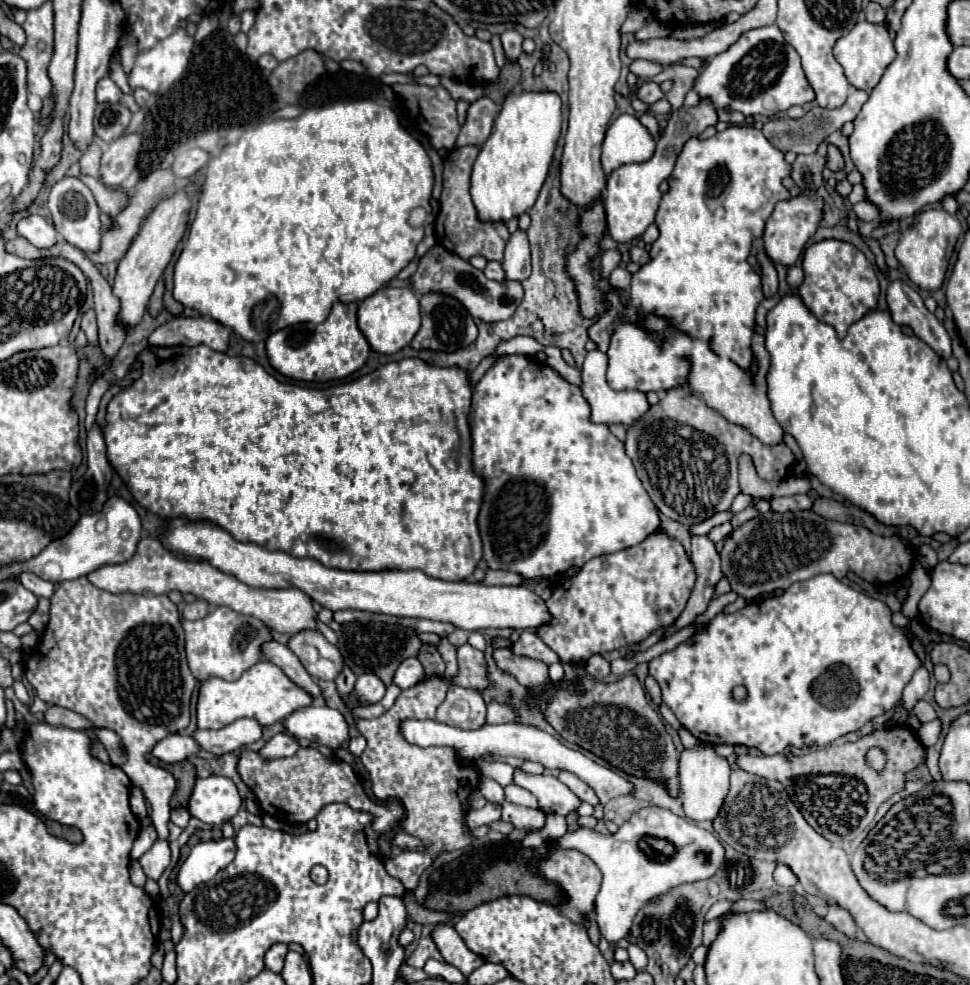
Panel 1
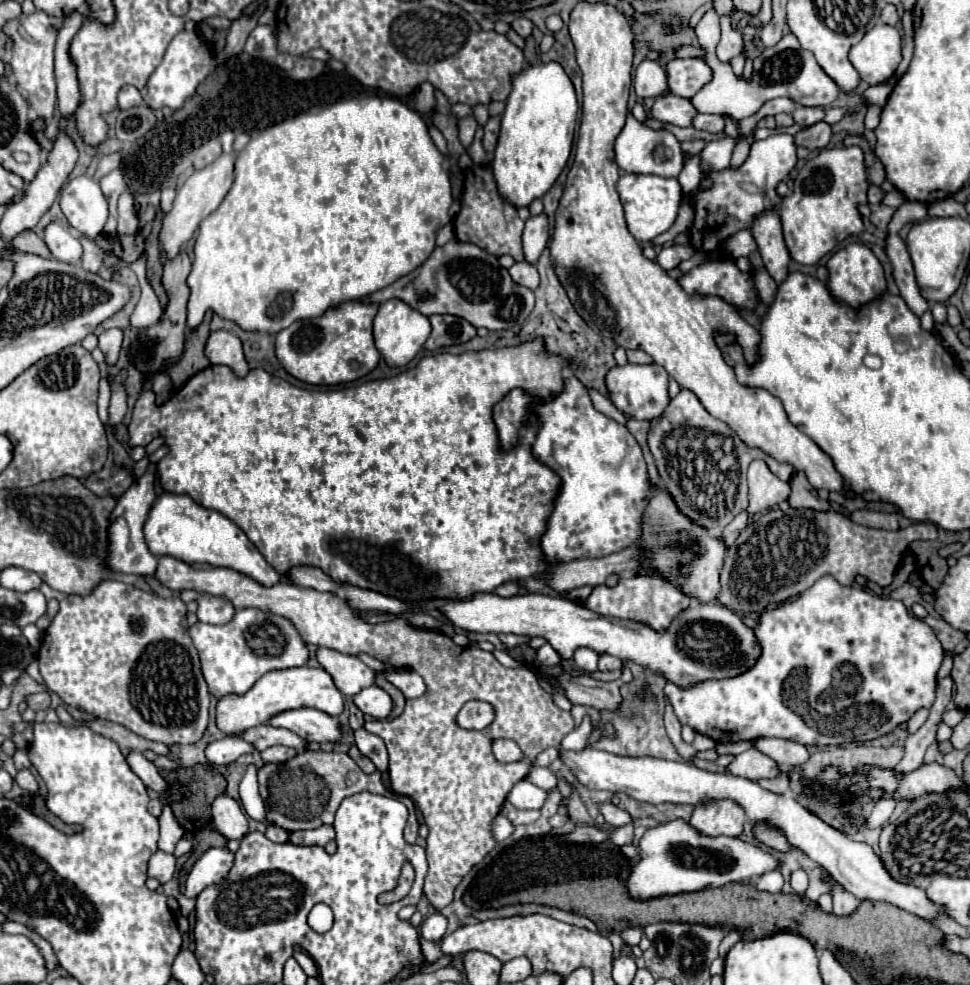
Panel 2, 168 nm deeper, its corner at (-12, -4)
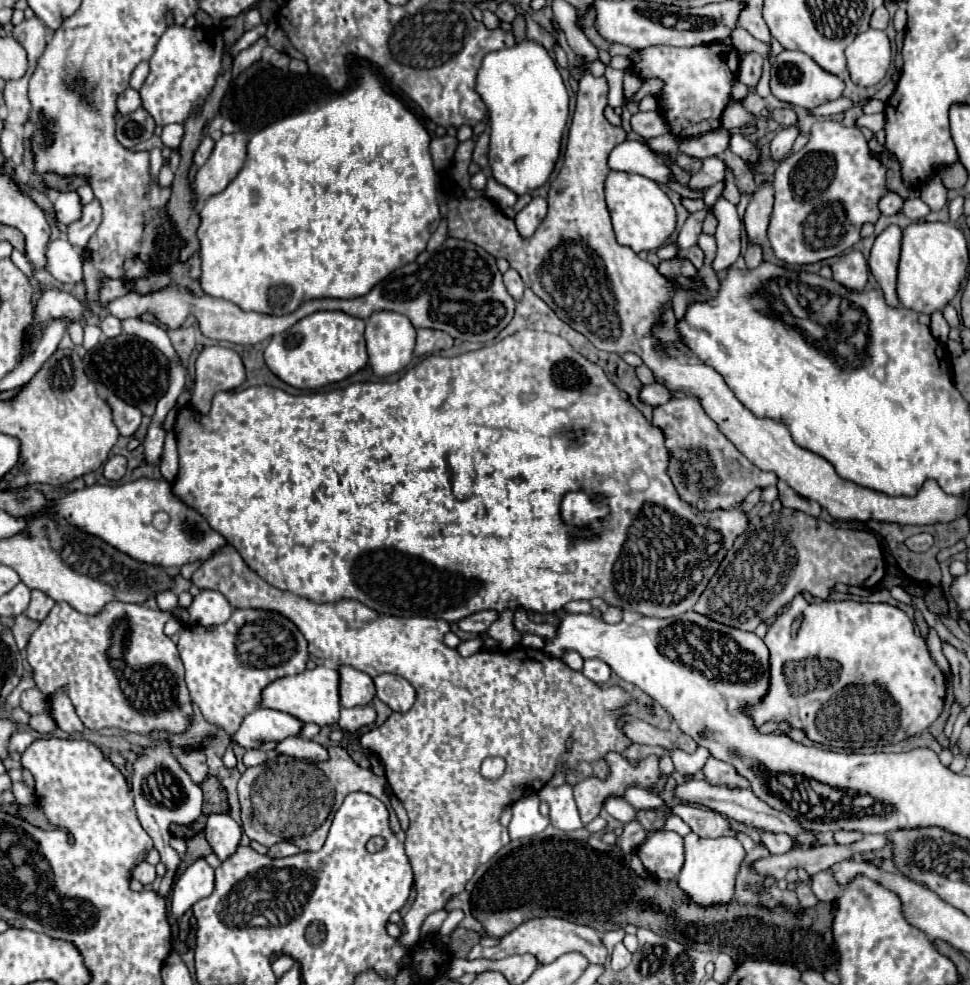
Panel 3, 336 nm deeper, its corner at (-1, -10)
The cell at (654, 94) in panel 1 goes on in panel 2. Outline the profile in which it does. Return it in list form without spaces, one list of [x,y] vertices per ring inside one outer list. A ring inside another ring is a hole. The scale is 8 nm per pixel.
[[[666,94],[662,98],[656,98],[652,110],[652,118],[664,122],[664,124],[676,124],[676,126],[690,126],[696,110],[688,98],[680,98],[674,94]]]

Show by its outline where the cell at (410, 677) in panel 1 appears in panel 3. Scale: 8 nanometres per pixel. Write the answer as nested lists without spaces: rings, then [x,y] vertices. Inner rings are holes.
[[[383,674],[373,678],[377,686],[377,696],[383,700],[393,712],[407,712],[415,702],[413,686],[395,674]]]

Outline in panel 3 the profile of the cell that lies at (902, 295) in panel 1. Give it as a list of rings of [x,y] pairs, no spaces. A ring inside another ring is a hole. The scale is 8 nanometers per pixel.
[[[891,224],[875,238],[875,244],[869,256],[871,274],[879,282],[889,306],[899,306],[897,292],[895,292],[899,248],[901,248],[901,228]]]

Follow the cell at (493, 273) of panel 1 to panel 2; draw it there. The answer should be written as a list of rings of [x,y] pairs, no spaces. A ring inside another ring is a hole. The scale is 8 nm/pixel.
[[[516,262],[508,272],[510,272],[510,276],[514,278],[516,284],[526,286],[530,290],[534,290],[538,286],[538,282],[540,282],[538,270],[532,264],[528,264],[528,262]]]

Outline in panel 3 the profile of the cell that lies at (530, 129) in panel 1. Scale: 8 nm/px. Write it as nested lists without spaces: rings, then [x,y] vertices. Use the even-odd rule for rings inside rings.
[[[525,38],[511,48],[489,52],[483,58],[481,68],[477,72],[475,90],[489,110],[489,126],[491,126],[489,166],[491,166],[493,178],[519,196],[543,186],[559,158],[561,138],[563,138],[563,130],[569,118],[569,94],[557,70],[555,60],[549,56],[549,52],[539,42]]]

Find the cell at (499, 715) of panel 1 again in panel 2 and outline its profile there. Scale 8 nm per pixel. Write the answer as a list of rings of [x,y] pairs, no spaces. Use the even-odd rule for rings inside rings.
[[[172,556],[158,558],[154,578],[176,592],[196,590],[198,594],[226,598],[234,608],[258,608],[278,614],[294,622],[306,644],[326,646],[352,656],[366,652],[378,660],[392,662],[394,666],[412,668],[426,680],[426,694],[406,700],[402,716],[386,722],[366,722],[364,728],[380,736],[388,748],[392,790],[412,798],[428,826],[428,874],[424,880],[424,894],[436,910],[452,902],[458,882],[496,846],[490,834],[490,824],[500,812],[512,786],[528,774],[530,760],[544,748],[560,746],[562,738],[574,730],[572,716],[564,712],[560,714],[560,708],[552,702],[550,694],[540,688],[538,678],[530,668],[504,668],[490,652],[456,646],[446,634],[414,628],[404,620],[366,624],[358,618],[356,610],[330,592],[294,584],[264,588],[236,570],[196,570]],[[468,700],[484,700],[494,706],[496,718],[486,730],[476,732],[456,726],[454,718]],[[494,738],[514,740],[524,750],[526,758],[516,764],[500,764],[490,750]]]

